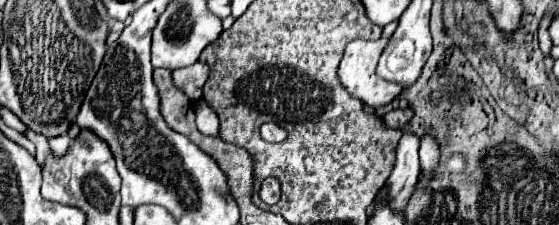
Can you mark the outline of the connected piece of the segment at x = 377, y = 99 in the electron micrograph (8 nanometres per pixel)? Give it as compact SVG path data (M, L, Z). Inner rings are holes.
M355 39L355 41L349 41L347 47L345 47L345 53L343 53L343 59L341 59L341 63L339 63L339 69L337 69L337 77L339 77L341 85L345 87L345 91L347 91L351 97L363 101L363 105L365 105L367 111L371 111L371 113L373 113L377 107L391 103L391 101L393 101L395 97L399 97L399 93L401 93L399 85L375 77L377 59L379 59L379 53L383 51L383 45L385 45L385 43L387 43L387 39L377 39L377 41Z

